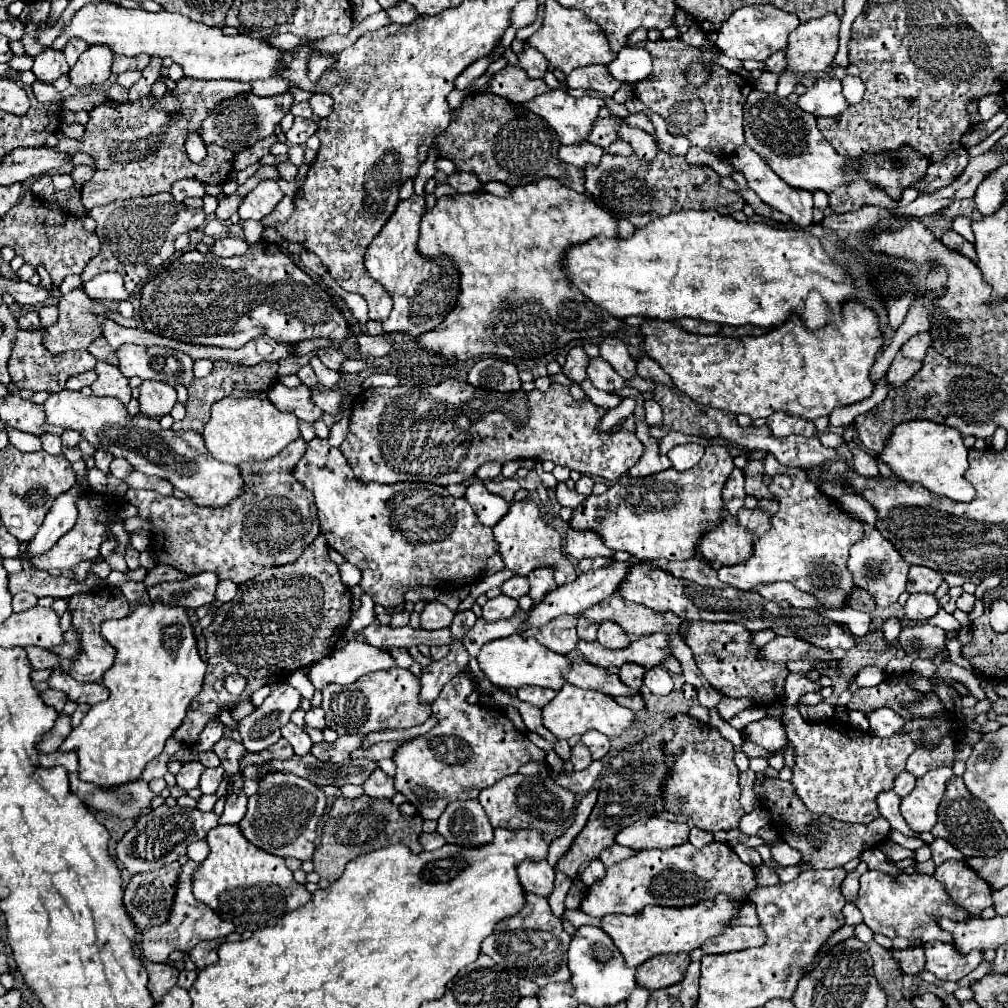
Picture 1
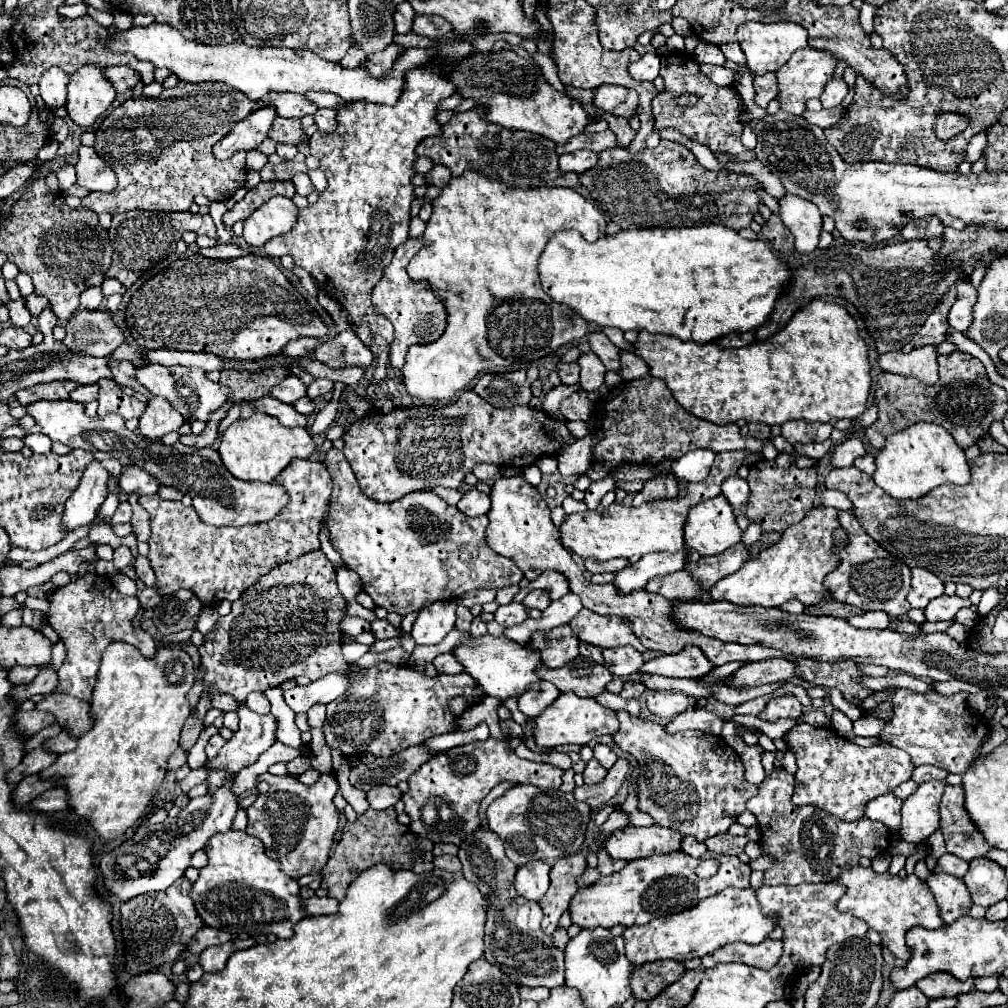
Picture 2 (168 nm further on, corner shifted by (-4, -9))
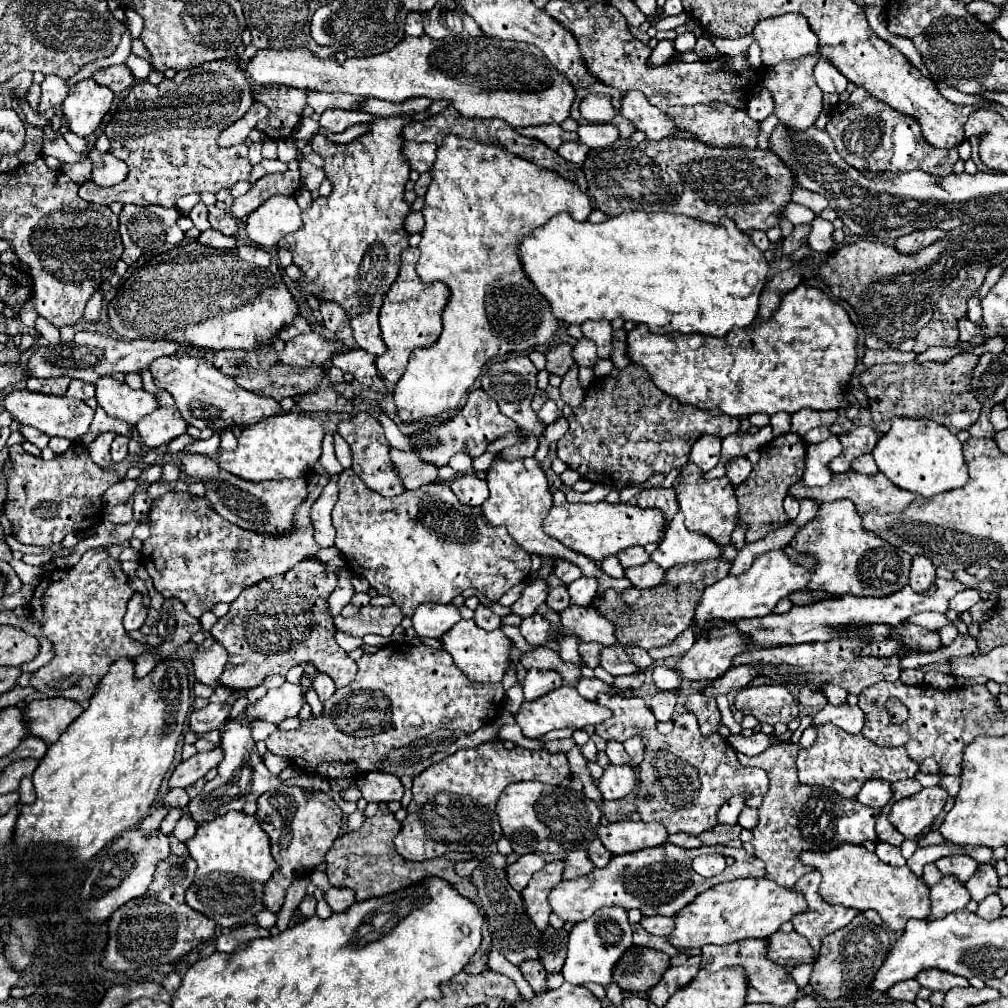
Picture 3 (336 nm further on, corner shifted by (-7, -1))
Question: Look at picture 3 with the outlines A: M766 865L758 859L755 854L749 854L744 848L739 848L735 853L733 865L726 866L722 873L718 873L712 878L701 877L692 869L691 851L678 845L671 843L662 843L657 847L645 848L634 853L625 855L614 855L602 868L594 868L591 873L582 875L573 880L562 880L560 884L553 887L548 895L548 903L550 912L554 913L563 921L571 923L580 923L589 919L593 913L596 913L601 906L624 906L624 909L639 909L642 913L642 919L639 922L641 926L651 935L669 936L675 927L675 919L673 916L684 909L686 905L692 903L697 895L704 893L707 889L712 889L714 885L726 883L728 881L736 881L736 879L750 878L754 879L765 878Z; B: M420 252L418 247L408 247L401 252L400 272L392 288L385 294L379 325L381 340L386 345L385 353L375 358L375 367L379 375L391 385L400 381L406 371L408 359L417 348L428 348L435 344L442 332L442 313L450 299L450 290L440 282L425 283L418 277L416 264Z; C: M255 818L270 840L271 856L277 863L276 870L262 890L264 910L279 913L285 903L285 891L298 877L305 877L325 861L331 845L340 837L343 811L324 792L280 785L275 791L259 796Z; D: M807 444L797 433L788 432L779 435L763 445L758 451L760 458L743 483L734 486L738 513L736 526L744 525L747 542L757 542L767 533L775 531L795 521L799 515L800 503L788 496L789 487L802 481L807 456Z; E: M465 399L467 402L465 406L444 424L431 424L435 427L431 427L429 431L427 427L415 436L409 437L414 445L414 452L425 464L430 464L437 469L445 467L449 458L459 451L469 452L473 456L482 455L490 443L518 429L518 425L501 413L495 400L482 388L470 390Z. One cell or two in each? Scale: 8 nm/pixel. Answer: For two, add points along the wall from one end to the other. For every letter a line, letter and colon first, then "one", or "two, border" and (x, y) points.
A: two, border (642, 915), (664, 914), (672, 916)
B: one
C: one
D: two, border (787, 496), (783, 500), (783, 510), (788, 522)
E: one

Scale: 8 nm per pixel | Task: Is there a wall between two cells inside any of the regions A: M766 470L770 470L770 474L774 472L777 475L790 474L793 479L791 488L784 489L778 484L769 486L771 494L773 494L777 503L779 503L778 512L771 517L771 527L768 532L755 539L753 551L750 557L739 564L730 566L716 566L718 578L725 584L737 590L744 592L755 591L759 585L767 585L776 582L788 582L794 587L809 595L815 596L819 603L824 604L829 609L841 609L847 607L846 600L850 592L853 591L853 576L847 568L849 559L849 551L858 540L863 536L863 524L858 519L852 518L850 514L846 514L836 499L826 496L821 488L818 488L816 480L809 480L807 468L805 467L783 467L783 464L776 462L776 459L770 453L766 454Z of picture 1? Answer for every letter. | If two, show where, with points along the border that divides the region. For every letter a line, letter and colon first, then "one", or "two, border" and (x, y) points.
A: one

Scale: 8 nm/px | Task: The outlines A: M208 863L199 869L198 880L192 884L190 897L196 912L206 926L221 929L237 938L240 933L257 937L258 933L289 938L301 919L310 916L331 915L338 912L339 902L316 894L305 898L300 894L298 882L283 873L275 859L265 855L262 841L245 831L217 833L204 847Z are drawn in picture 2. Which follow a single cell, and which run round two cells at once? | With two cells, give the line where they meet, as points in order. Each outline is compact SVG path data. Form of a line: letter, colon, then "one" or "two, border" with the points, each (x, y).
A: one

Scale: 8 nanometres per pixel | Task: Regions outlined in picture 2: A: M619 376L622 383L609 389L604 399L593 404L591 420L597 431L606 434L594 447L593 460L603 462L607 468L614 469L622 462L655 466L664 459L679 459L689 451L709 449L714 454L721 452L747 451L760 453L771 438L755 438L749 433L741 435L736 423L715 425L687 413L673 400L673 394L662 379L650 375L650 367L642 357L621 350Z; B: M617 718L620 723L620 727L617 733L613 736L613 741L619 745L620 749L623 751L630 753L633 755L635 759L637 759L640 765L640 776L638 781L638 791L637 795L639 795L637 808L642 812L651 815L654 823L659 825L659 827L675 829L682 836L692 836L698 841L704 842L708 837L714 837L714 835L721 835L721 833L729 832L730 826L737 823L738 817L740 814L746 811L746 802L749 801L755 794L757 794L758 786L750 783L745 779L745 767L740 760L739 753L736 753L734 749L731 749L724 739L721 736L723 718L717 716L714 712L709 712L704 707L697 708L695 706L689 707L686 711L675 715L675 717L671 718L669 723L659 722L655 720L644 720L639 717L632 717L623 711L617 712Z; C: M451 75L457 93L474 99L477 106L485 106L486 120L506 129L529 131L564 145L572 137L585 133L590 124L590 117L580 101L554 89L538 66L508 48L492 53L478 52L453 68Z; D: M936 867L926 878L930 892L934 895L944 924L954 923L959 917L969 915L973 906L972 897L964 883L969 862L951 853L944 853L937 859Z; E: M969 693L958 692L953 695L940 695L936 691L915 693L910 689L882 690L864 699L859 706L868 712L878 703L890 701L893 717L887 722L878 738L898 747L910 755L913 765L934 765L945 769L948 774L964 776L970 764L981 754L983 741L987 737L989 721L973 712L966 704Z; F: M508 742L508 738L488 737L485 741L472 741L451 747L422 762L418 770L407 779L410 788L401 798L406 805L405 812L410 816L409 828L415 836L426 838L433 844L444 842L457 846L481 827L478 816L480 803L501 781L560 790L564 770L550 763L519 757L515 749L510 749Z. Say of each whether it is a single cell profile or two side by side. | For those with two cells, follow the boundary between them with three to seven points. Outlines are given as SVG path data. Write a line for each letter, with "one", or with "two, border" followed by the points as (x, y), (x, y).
A: two, border (649, 374), (646, 373), (628, 381), (622, 380)
B: two, border (665, 723), (664, 726), (669, 731), (698, 729), (720, 736)
C: one
D: two, border (934, 872), (942, 872), (962, 878)
E: one
F: one

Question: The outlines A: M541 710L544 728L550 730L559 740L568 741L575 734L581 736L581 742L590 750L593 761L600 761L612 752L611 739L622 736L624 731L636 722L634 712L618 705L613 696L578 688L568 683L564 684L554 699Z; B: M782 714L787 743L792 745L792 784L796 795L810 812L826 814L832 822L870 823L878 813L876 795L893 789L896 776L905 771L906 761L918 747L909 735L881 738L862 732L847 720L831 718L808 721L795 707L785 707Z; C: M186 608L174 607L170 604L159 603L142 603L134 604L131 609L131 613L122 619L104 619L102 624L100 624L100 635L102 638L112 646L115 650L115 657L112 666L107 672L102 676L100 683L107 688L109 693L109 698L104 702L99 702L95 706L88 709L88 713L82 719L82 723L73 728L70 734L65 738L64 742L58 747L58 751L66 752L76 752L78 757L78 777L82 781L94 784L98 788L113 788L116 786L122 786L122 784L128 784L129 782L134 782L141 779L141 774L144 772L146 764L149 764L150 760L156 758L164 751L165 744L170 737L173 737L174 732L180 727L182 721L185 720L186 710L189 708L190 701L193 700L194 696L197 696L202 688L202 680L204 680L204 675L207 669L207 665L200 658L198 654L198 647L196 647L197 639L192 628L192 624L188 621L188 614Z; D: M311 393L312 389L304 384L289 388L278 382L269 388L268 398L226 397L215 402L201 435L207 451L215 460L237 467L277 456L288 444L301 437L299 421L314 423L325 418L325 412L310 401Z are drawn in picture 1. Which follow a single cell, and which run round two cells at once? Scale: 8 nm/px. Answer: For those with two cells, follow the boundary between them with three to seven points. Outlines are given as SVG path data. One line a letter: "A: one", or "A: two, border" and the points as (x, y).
A: two, border (581, 736), (586, 731), (595, 729), (611, 738)
B: one
C: one
D: two, border (268, 397), (276, 407), (293, 413), (299, 420)

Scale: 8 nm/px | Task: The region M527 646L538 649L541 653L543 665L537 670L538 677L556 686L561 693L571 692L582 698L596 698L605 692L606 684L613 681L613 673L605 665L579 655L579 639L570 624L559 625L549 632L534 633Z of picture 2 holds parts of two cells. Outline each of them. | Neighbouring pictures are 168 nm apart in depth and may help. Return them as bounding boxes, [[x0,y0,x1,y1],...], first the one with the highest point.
[[527,624,579,669],[538,655,613,698]]

